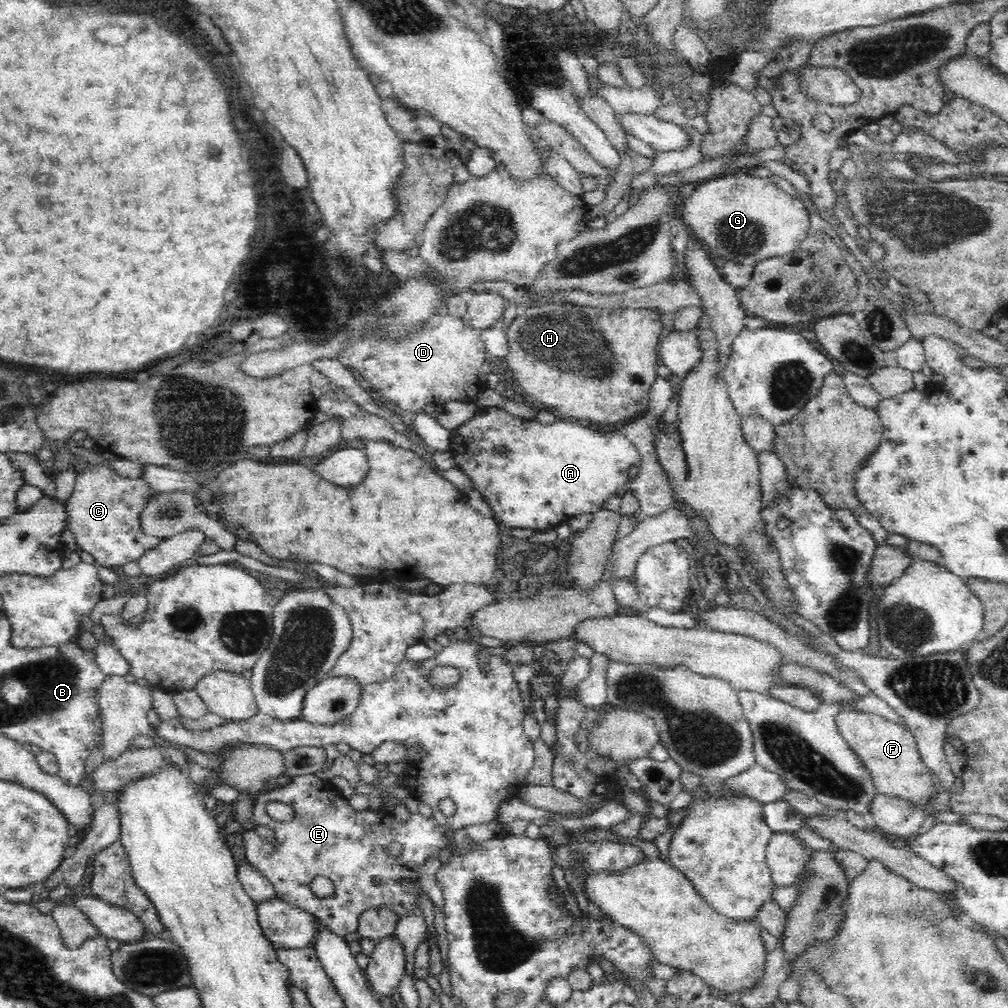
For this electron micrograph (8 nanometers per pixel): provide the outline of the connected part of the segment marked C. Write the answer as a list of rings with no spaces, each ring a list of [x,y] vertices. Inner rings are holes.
[[[108,464],[92,466],[82,474],[78,472],[73,493],[63,502],[67,528],[75,535],[78,547],[92,555],[98,566],[123,566],[139,561],[146,551],[156,548],[162,541],[147,536],[140,527],[140,511],[154,493],[142,477],[122,478],[108,468]]]

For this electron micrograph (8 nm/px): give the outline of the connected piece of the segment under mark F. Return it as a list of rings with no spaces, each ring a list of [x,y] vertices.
[[[842,709],[836,714],[835,721],[852,754],[868,769],[876,792],[899,796],[920,806],[926,806],[930,802],[938,786],[934,780],[930,780],[932,772],[920,758],[915,736],[910,730],[870,711],[865,713]]]

